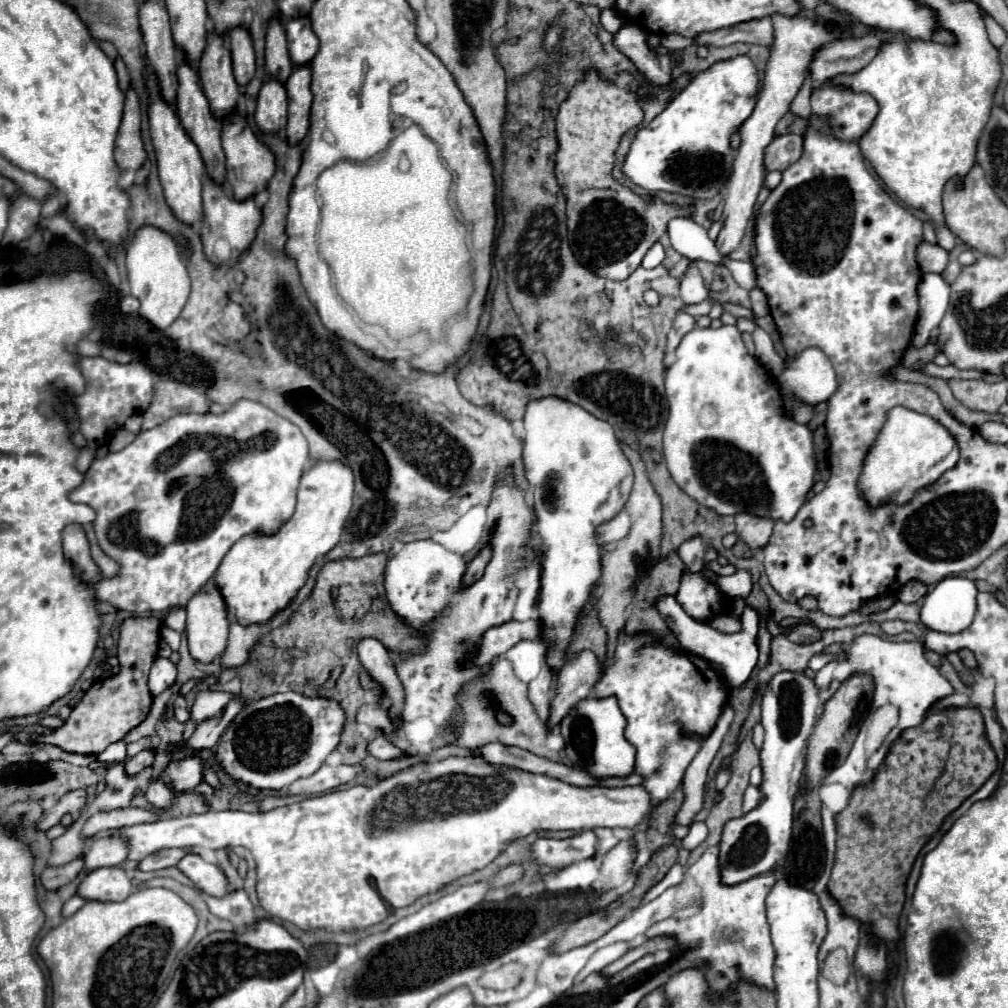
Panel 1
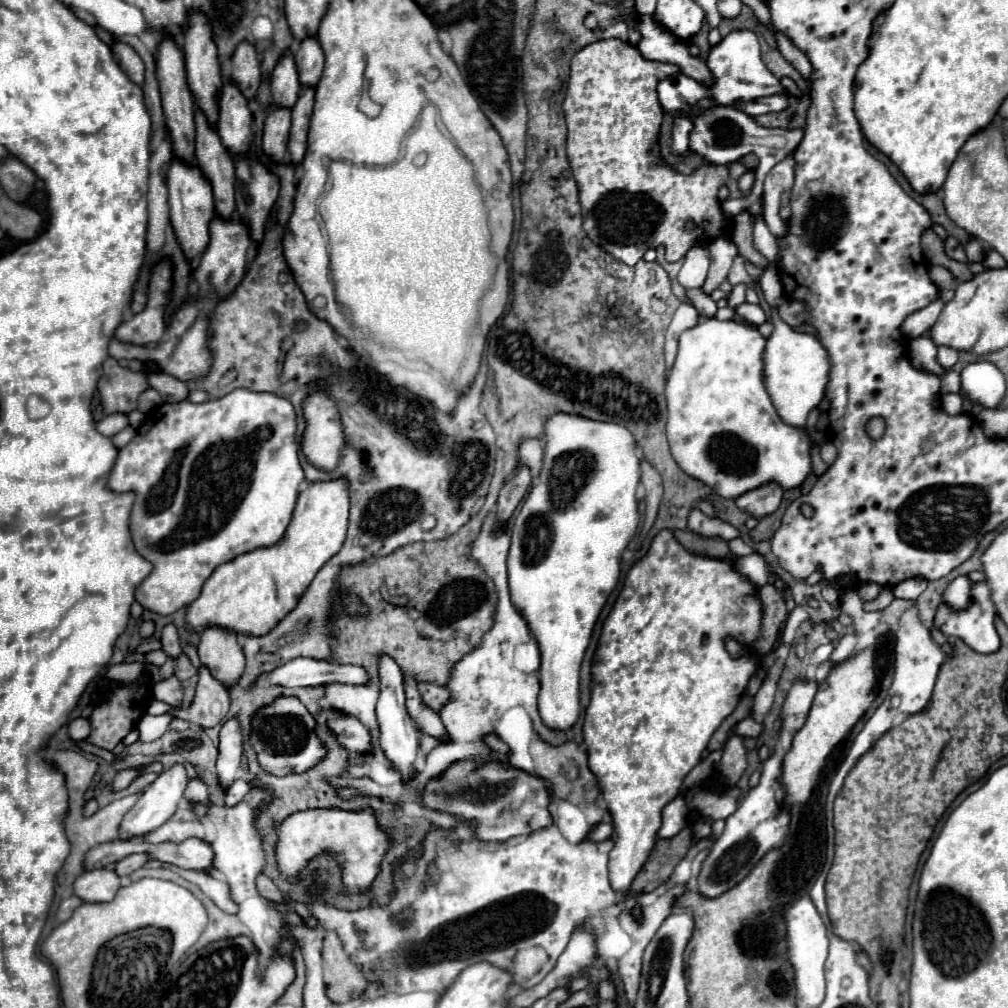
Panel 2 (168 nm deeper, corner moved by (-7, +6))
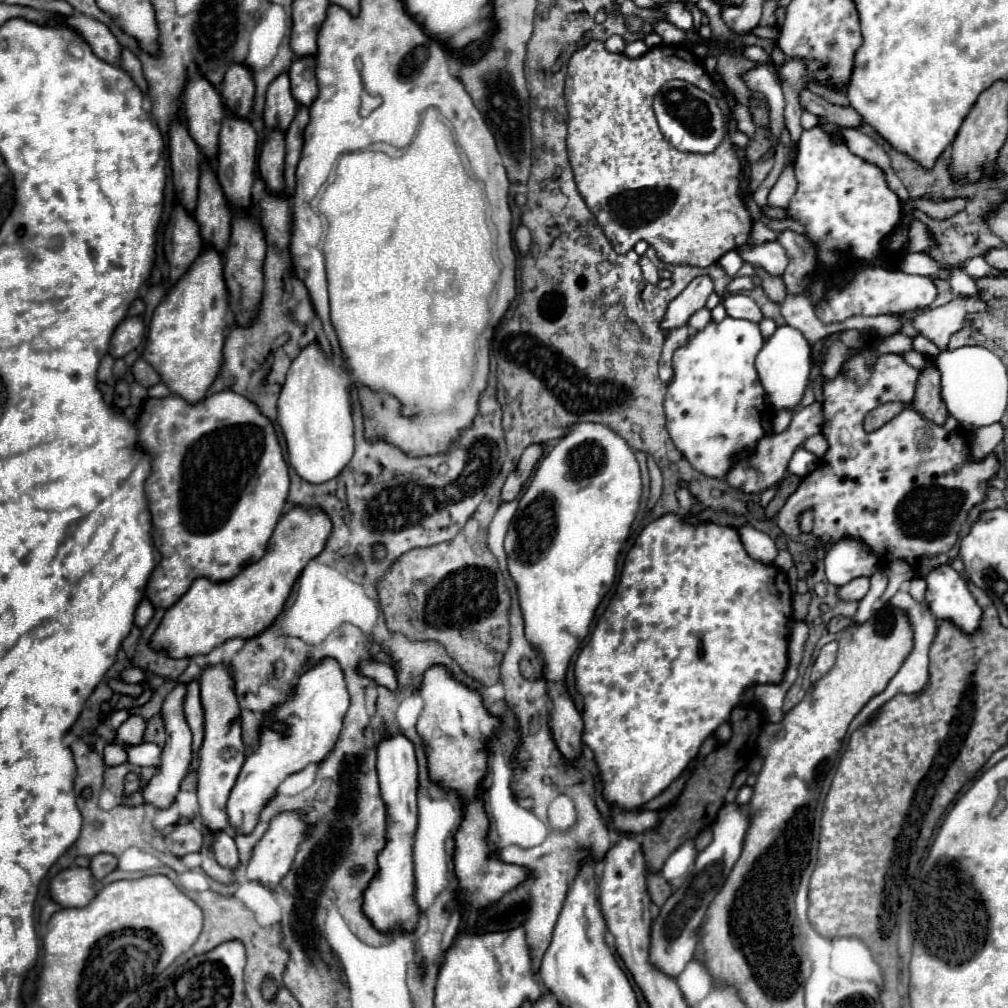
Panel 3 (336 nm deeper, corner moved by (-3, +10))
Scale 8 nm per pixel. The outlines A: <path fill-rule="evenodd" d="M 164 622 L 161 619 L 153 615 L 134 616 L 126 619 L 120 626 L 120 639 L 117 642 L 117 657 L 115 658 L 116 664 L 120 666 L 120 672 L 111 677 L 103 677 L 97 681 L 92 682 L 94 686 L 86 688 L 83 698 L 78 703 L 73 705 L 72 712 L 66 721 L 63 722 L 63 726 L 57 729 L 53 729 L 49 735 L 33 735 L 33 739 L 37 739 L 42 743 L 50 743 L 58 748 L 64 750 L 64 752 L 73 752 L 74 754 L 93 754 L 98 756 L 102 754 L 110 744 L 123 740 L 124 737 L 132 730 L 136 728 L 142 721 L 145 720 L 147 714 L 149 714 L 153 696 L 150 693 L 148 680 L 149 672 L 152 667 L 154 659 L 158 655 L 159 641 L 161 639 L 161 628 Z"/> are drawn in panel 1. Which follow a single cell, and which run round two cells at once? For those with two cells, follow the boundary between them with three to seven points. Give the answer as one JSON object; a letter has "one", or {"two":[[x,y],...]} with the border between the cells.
{"A":"one"}

